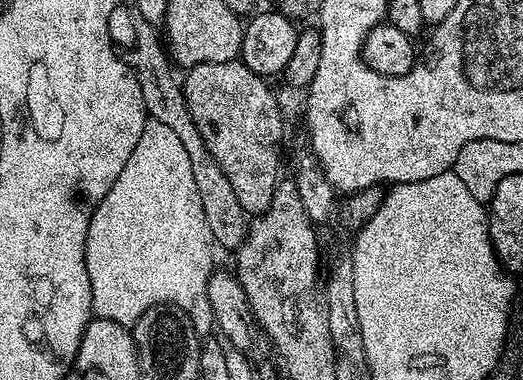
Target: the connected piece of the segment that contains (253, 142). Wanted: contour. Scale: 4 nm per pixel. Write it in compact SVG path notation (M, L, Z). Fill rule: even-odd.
M239 59L202 63L190 68L182 81L193 125L197 125L197 133L205 137L209 153L217 157L217 165L229 177L237 201L241 201L248 216L267 211L275 186L281 182L278 143L283 131L281 109L268 82Z

